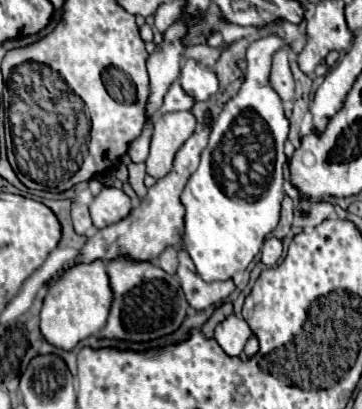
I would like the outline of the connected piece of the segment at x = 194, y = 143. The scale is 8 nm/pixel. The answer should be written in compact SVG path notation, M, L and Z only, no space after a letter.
M209 125L203 127L201 131L193 133L191 139L179 149L179 153L175 155L175 161L173 161L173 169L163 177L159 179L147 193L145 199L139 201L137 207L133 207L133 211L121 219L119 223L111 225L111 227L105 227L105 229L99 229L95 235L91 235L85 243L85 247L81 249L81 253L65 263L61 267L61 271L57 271L53 275L53 279L59 279L63 271L69 271L73 265L79 265L79 263L93 263L97 259L101 261L113 261L117 257L125 257L129 261L137 261L137 263L143 263L143 261L155 261L167 247L177 247L179 241L181 241L181 235L183 235L183 215L185 215L185 209L179 201L179 195L181 195L181 189L185 187L187 179L191 177L191 173L197 169L199 165L199 155L203 151L203 147L207 145L207 137L209 137Z

